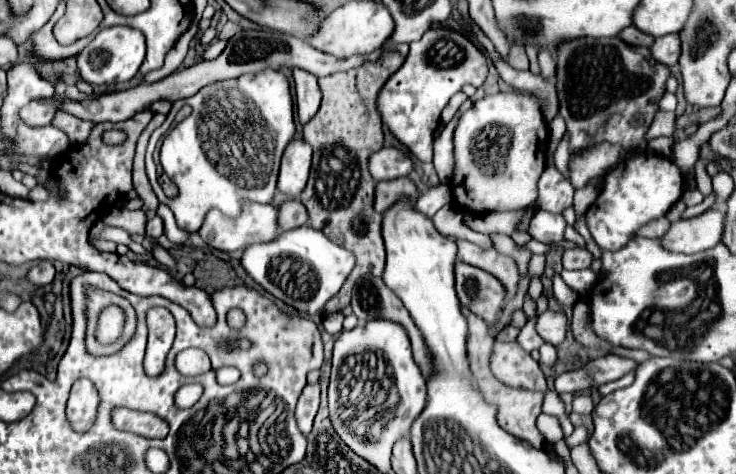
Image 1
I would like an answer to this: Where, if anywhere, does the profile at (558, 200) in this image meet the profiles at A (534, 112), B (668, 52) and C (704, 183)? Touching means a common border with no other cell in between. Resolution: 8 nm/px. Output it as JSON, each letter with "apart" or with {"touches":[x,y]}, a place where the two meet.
{"A":{"touches":[538,182]},"B":"apart","C":"apart"}

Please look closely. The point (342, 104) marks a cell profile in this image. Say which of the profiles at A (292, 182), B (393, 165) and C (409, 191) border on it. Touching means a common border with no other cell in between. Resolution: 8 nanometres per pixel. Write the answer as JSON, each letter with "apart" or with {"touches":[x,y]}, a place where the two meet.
{"A":{"touches":[310,167]},"B":{"touches":[368,164]},"C":{"touches":[373,200]}}

